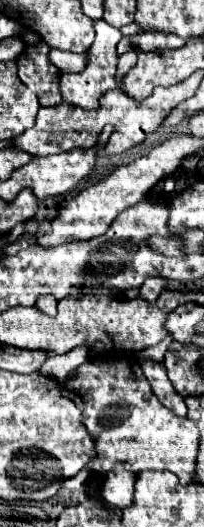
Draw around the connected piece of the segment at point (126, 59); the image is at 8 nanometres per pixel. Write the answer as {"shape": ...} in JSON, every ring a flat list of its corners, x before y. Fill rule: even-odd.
{"shape":[[127,51,119,57,119,65,117,65,117,85,119,87,121,87,121,75,125,75,125,71,129,71,133,67,133,63,137,63,135,51]]}

